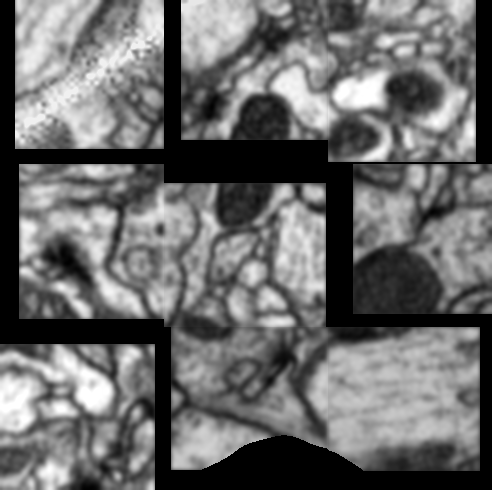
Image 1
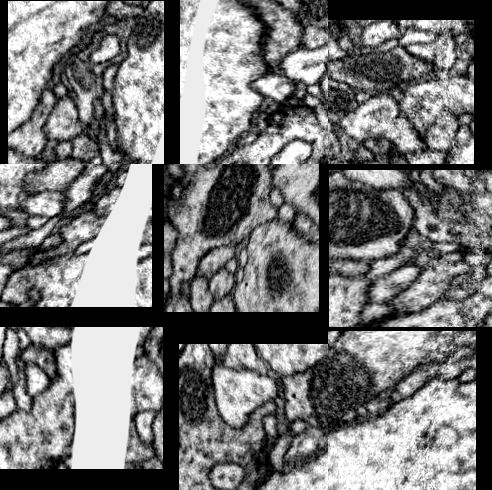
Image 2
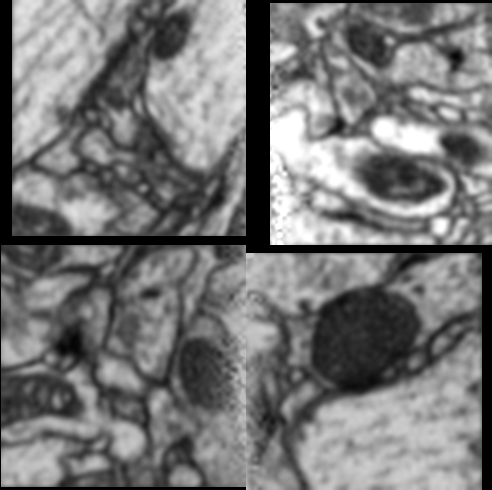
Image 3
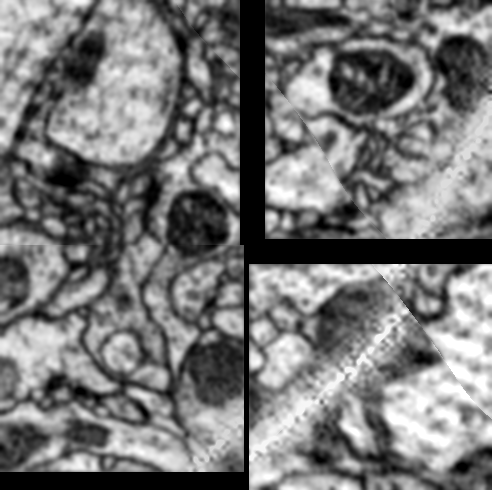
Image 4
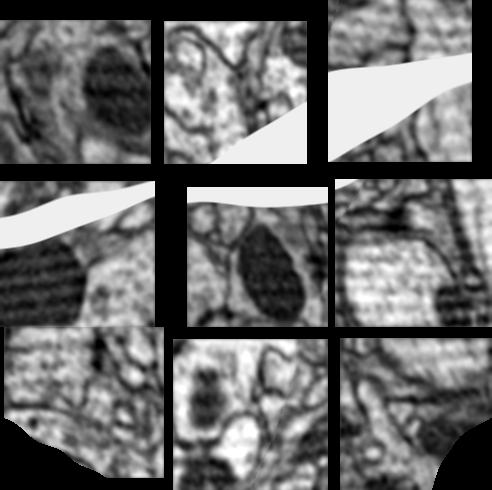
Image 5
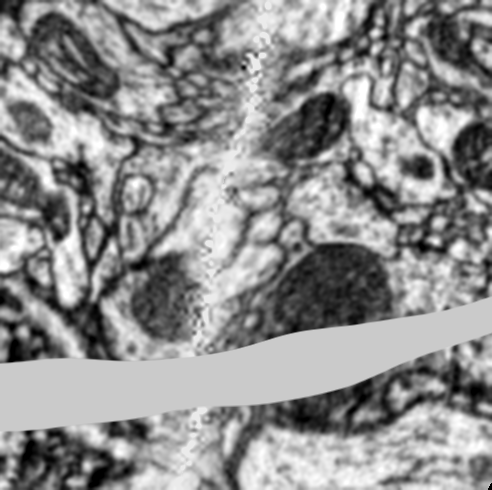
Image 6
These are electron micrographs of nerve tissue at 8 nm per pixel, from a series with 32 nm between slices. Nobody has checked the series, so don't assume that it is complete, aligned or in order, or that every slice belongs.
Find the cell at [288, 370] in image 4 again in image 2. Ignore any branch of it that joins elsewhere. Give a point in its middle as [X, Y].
[234, 393]

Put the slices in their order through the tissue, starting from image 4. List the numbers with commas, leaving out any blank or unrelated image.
4, 6, 5, 1, 3, 2

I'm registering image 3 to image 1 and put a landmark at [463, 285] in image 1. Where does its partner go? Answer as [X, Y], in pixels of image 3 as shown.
[445, 318]

